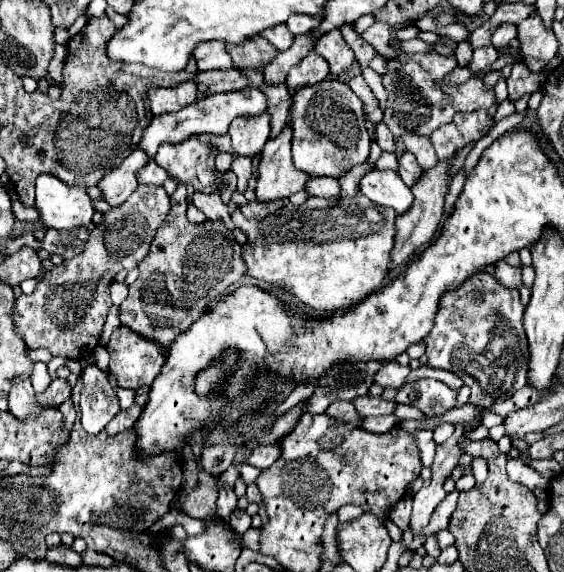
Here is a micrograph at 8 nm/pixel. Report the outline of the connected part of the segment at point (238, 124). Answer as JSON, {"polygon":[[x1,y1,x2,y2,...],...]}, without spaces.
{"polygon":[[269,113,259,115,257,119,235,119,229,127,229,135,233,139,233,155,245,155,249,159,261,155,263,145,269,139]]}

